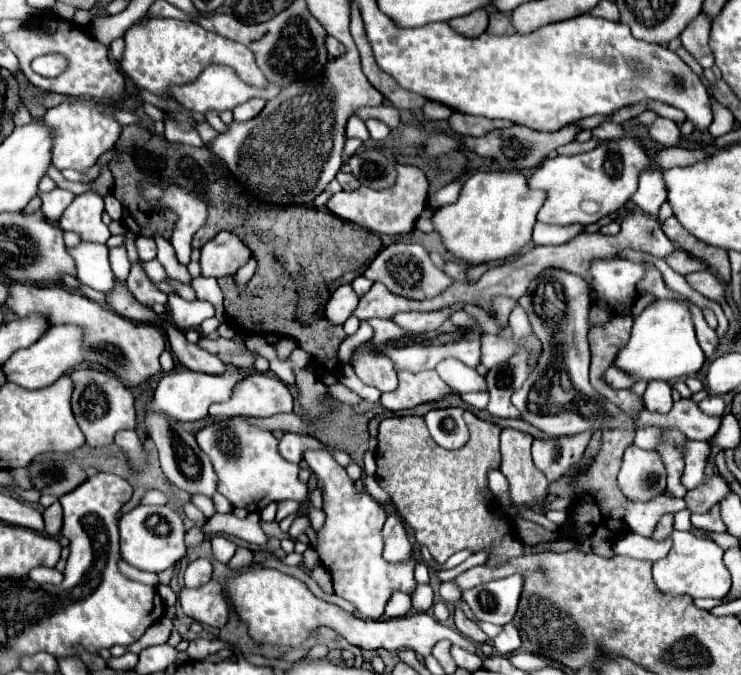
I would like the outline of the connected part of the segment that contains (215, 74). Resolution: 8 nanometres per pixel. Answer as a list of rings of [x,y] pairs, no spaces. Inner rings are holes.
[[[209,66],[205,68],[205,72],[193,82],[193,84],[187,84],[187,86],[175,86],[171,88],[171,94],[173,98],[185,106],[187,110],[191,112],[201,112],[201,114],[207,114],[209,110],[215,110],[215,112],[225,112],[225,110],[233,110],[235,106],[251,100],[251,98],[263,98],[263,100],[273,100],[277,94],[279,94],[279,88],[275,84],[269,84],[267,88],[251,88],[247,84],[243,84],[235,72],[231,68],[225,68],[225,66]]]

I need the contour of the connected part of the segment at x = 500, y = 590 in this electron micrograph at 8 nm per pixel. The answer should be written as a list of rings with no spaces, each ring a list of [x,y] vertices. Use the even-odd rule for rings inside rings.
[[[515,574],[469,588],[467,592],[463,592],[463,600],[469,604],[469,608],[479,620],[503,626],[515,616],[521,588],[523,580],[519,574]]]

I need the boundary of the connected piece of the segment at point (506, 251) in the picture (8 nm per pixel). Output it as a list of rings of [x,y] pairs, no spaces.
[[[475,172],[473,176],[469,176],[465,180],[459,200],[435,210],[431,222],[447,252],[451,252],[463,264],[479,266],[485,262],[509,258],[509,256],[517,254],[531,240],[535,216],[537,216],[543,200],[545,200],[545,194],[539,190],[537,192],[529,190],[527,180],[521,172]]]

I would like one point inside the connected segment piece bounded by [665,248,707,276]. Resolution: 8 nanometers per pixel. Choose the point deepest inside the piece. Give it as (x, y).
(680, 261)

